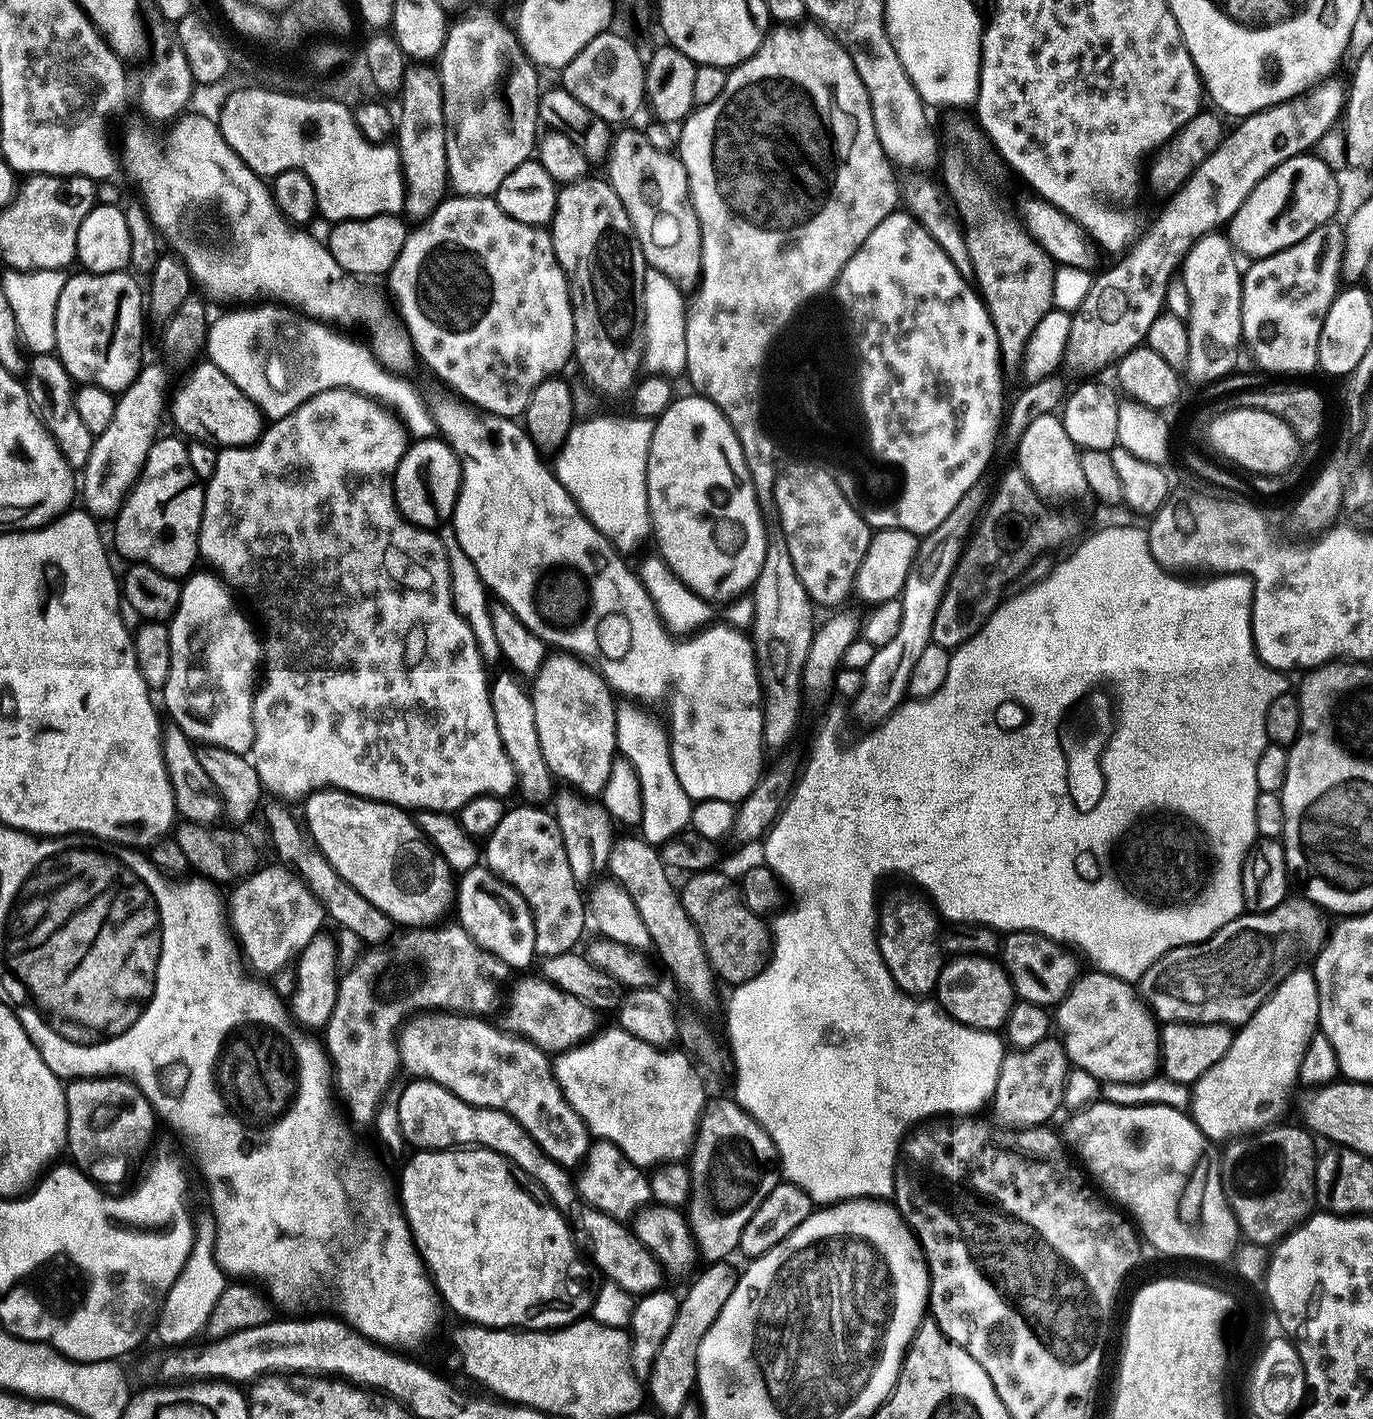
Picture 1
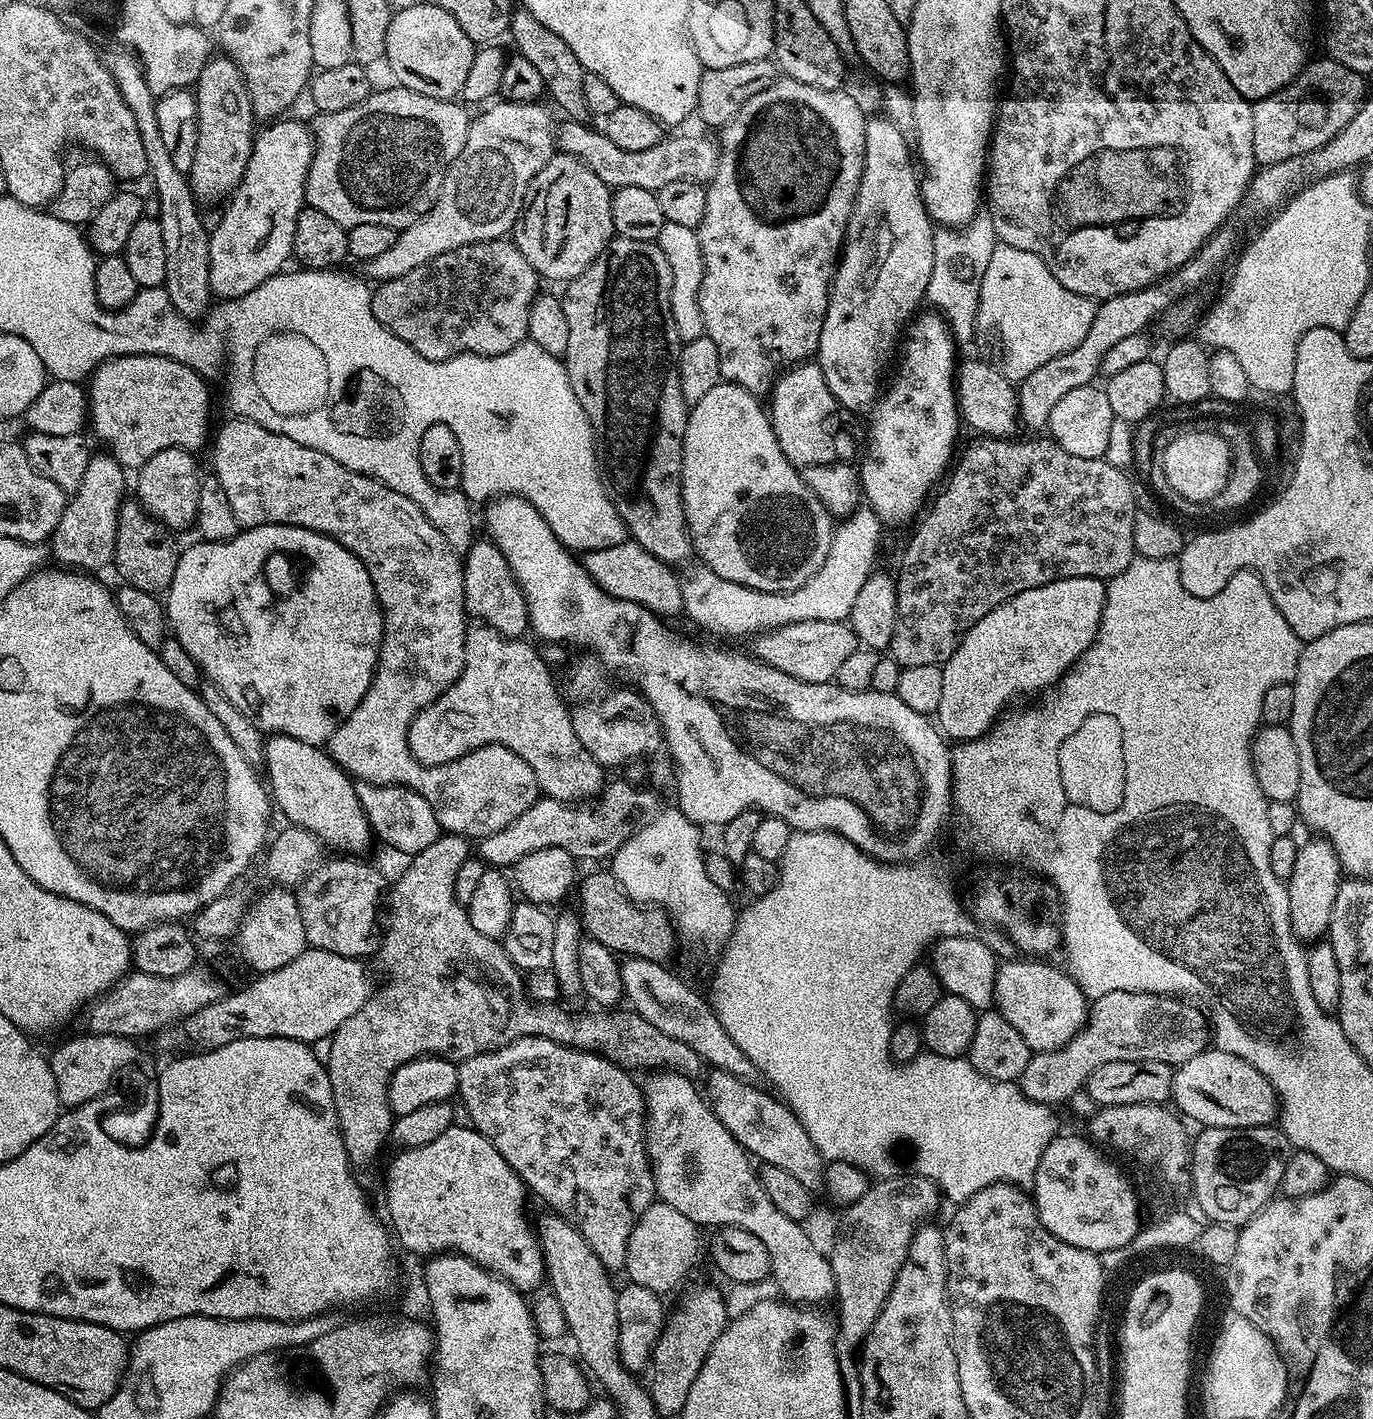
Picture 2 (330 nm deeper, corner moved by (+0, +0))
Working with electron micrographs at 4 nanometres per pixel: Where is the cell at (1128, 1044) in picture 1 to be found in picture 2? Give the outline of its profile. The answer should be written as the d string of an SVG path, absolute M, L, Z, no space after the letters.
M1040 958L1005 959L996 969L994 994L992 995L995 1011L1000 1012L1002 1018L1006 1018L1006 1022L1010 1022L1010 1026L1014 1026L1014 1030L1018 1030L1018 1034L1022 1034L1022 1038L1026 1038L1026 1046L1031 1048L1033 1053L1053 1052L1066 1046L1066 1042L1070 1042L1070 1038L1074 1038L1074 1034L1078 1034L1084 1029L1090 1007L1088 997L1077 986L1076 980L1071 974L1063 967L1055 968L1052 964L1044 963L1048 962Z

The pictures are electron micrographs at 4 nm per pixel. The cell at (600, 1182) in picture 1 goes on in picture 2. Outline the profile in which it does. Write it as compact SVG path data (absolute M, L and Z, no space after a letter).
M654 1202L644 1211L642 1218L638 1218L630 1234L624 1267L627 1279L638 1286L646 1286L646 1290L661 1294L667 1294L671 1288L678 1287L696 1260L696 1251L700 1248L700 1232L698 1225L690 1222L686 1214L674 1210L674 1206Z

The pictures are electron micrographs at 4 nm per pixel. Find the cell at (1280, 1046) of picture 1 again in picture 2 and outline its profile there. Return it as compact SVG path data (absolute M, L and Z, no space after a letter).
M1312 838L1298 847L1298 858L1294 858L1294 874L1286 881L1290 898L1290 922L1292 932L1301 942L1316 942L1327 933L1330 926L1330 910L1334 910L1334 898L1338 898L1338 890L1342 883L1342 869L1338 862L1338 854L1324 838Z

